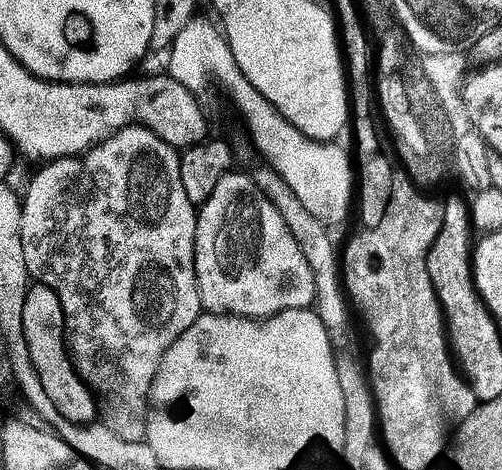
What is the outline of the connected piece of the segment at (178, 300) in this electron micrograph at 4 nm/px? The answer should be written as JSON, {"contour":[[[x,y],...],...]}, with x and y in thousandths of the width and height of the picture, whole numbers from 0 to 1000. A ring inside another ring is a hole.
{"contour":[[[263,268],[217,289],[203,306],[179,315],[167,330],[141,332],[135,340],[110,340],[92,347],[84,357],[90,360],[60,387],[58,402],[46,409],[42,436],[46,534],[54,574],[68,598],[92,604],[102,617],[110,617],[110,626],[118,626],[118,643],[129,670],[133,738],[145,762],[145,779],[161,798],[163,813],[193,845],[199,900],[219,911],[237,932],[245,932],[245,940],[283,943],[297,904],[297,832],[305,828],[317,779],[333,745],[341,745],[345,730],[373,702],[380,702],[380,694],[404,668],[388,574],[394,445],[380,430],[380,421],[373,421],[373,404],[365,404],[361,323],[325,302],[325,294],[311,289],[299,272]]]}

